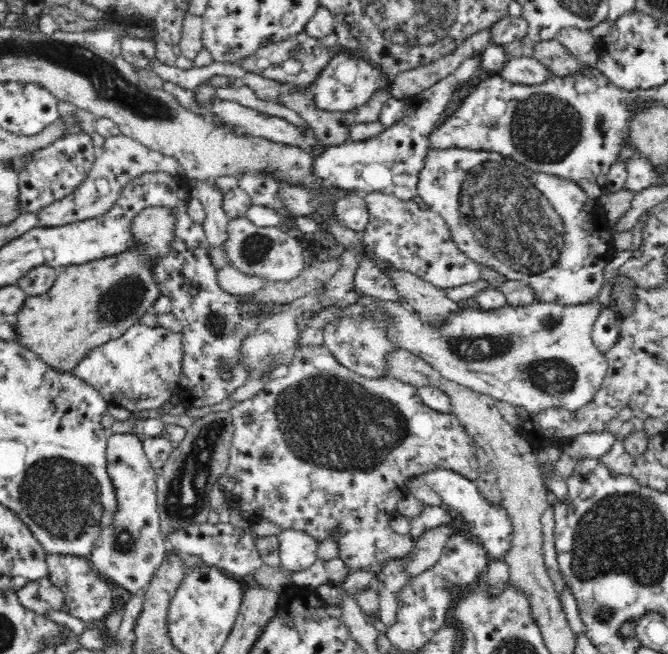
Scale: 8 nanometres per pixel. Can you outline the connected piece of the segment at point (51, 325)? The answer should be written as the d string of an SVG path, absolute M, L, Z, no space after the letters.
M146 206L136 214L130 224L135 246L125 252L89 261L80 266L62 268L54 286L40 297L28 297L24 308L17 312L17 333L20 344L36 353L42 362L60 373L71 373L79 361L96 346L120 338L128 328L136 325L141 316L150 312L154 302L161 296L152 268L172 252L172 242L176 240L177 218L167 206Z

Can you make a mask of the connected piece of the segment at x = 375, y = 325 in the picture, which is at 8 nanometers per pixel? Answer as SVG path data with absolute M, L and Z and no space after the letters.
M342 317L337 323L328 323L324 328L325 345L340 362L341 366L348 368L356 375L365 378L385 377L384 358L388 352L394 350L394 345L384 337L384 321L374 321L372 317L364 317L356 321L352 317Z

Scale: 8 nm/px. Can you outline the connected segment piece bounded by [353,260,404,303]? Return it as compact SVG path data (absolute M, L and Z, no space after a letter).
M361 260L353 280L354 291L368 297L404 302L392 289L392 285L388 285L390 284L390 279L385 278L387 275L379 272L380 270L375 266L375 262Z

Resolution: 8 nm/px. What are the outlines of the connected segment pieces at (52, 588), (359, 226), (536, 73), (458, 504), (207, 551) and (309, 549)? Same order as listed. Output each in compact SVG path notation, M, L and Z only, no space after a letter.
M48 576L23 586L16 593L24 608L38 614L43 615L46 612L52 612L52 610L66 610L62 591Z
M356 190L344 193L333 204L335 219L352 231L363 232L366 229L370 211L368 196Z
M534 56L511 58L504 68L499 71L500 76L513 83L532 86L542 84L552 77L556 77Z
M444 468L428 471L425 474L425 481L438 494L442 505L447 510L464 517L464 520L470 526L470 534L475 536L476 541L484 547L487 554L500 560L508 552L510 540L512 540L512 525L510 525L508 514L505 509L500 508L499 510L495 506L488 504L480 495L474 481L462 477L462 475L453 470Z
M231 523L197 524L174 531L168 538L168 543L174 550L182 554L198 556L201 564L221 569L239 579L249 580L254 570L258 570L263 562L256 549L255 536L248 529L234 527Z
M284 529L279 532L279 565L286 572L294 573L306 570L318 558L318 542L303 530Z

